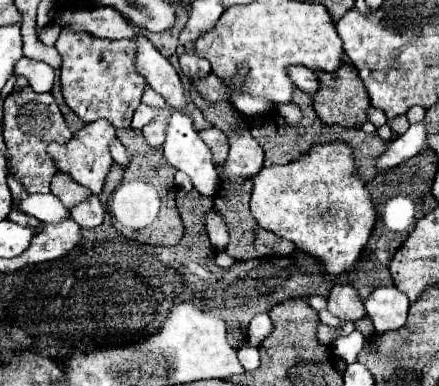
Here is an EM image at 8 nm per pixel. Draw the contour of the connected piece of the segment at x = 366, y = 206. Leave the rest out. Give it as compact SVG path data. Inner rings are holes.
M344 141L314 145L310 151L302 153L296 161L290 161L286 165L264 167L252 181L254 189L250 199L250 211L262 229L272 231L292 241L298 249L316 255L316 259L324 261L328 277L342 277L344 273L350 273L376 221L374 201L366 187L366 181L360 181L360 177L356 177L356 159L350 145L344 145Z

